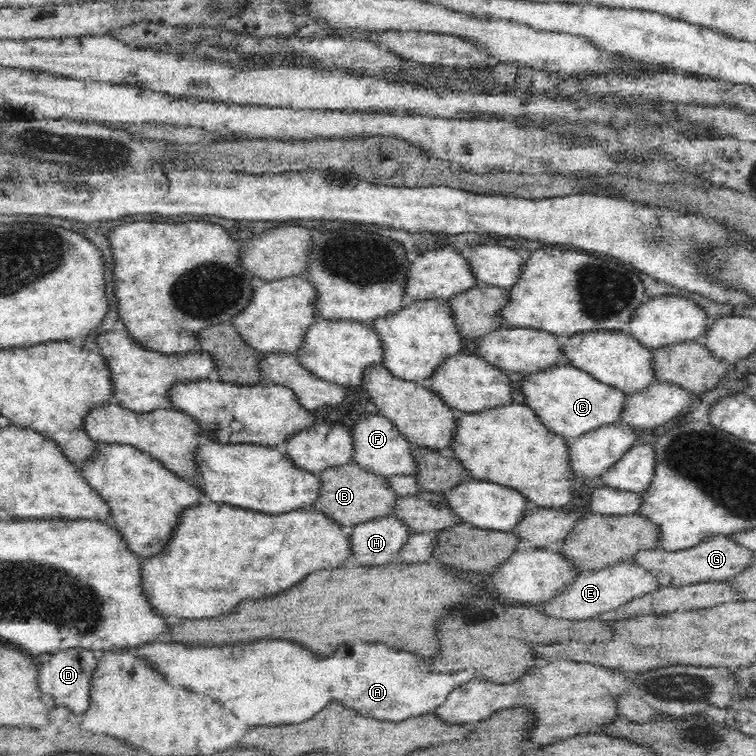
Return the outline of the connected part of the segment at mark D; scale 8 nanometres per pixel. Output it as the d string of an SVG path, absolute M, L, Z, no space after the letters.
M88 650L58 651L46 666L40 668L38 688L56 700L56 706L66 706L74 714L84 714L90 706L90 680L97 669L97 660Z

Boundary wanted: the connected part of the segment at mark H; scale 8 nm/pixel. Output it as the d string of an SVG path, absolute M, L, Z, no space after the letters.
M394 514L360 522L347 532L352 558L364 566L380 566L396 561L410 534L408 527Z

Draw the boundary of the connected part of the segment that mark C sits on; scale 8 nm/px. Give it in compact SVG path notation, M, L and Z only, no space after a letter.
M570 364L550 366L546 370L525 374L520 382L520 390L526 398L525 404L534 410L540 422L567 441L596 428L619 422L627 396Z

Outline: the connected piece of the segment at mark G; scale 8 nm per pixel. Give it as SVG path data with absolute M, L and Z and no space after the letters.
M716 534L704 542L684 550L665 551L662 548L646 548L632 556L634 564L642 566L656 577L660 587L673 587L698 584L702 582L727 582L732 576L740 574L754 558L752 551L732 541L730 536Z

